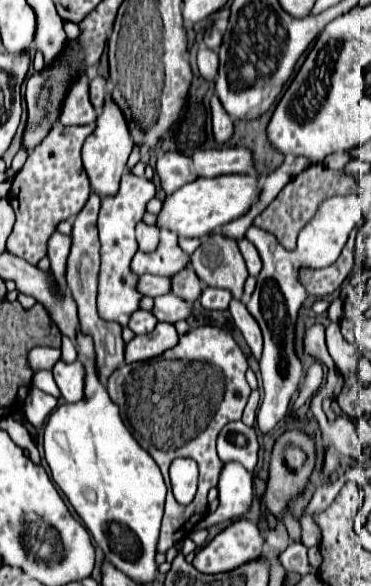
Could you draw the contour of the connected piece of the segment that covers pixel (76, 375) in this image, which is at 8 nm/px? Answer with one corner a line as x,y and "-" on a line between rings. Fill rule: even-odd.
57,361
53,367
53,377
55,377
55,383
65,401
69,401
69,403
81,401
81,395
83,395
81,361
73,361
73,363

